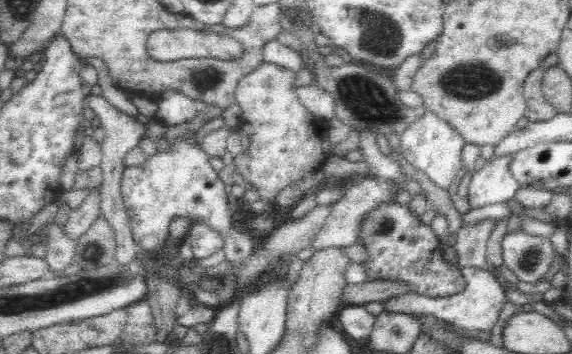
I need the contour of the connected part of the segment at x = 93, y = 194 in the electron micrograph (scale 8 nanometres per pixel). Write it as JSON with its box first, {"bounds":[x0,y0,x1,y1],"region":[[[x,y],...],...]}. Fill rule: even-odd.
{"bounds":[63,188,101,241],"region":[[[100,188],[86,190],[85,199],[77,209],[72,210],[64,226],[63,231],[69,238],[79,241],[83,233],[93,225],[93,221],[99,217],[101,206],[99,206]]]}

